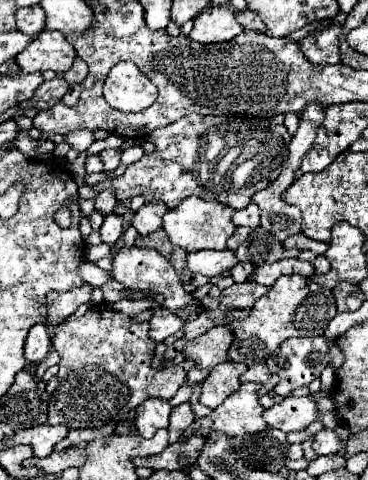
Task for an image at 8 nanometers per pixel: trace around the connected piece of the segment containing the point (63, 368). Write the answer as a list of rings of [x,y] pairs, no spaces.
[[[96,305],[88,309],[82,317],[70,317],[64,323],[60,323],[54,331],[52,347],[60,353],[60,363],[58,363],[60,371],[46,385],[46,391],[50,395],[48,423],[50,425],[62,423],[68,429],[104,427],[108,423],[130,421],[134,419],[136,407],[148,397],[160,397],[160,399],[174,397],[176,391],[186,381],[186,373],[194,367],[194,361],[186,359],[172,367],[154,369],[152,357],[156,343],[148,337],[148,323],[138,321],[136,317],[128,317],[120,311],[112,311],[106,305]]]

